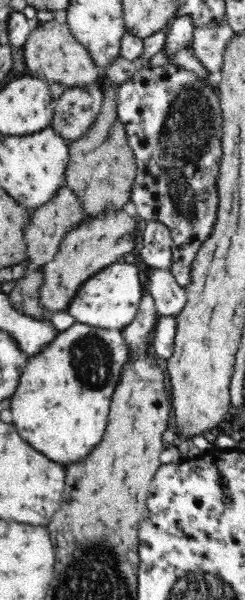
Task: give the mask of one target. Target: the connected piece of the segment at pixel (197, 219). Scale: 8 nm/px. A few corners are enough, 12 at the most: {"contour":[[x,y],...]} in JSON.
{"contour":[[168,61],[118,84],[129,208],[183,286],[213,230],[218,91]]}

